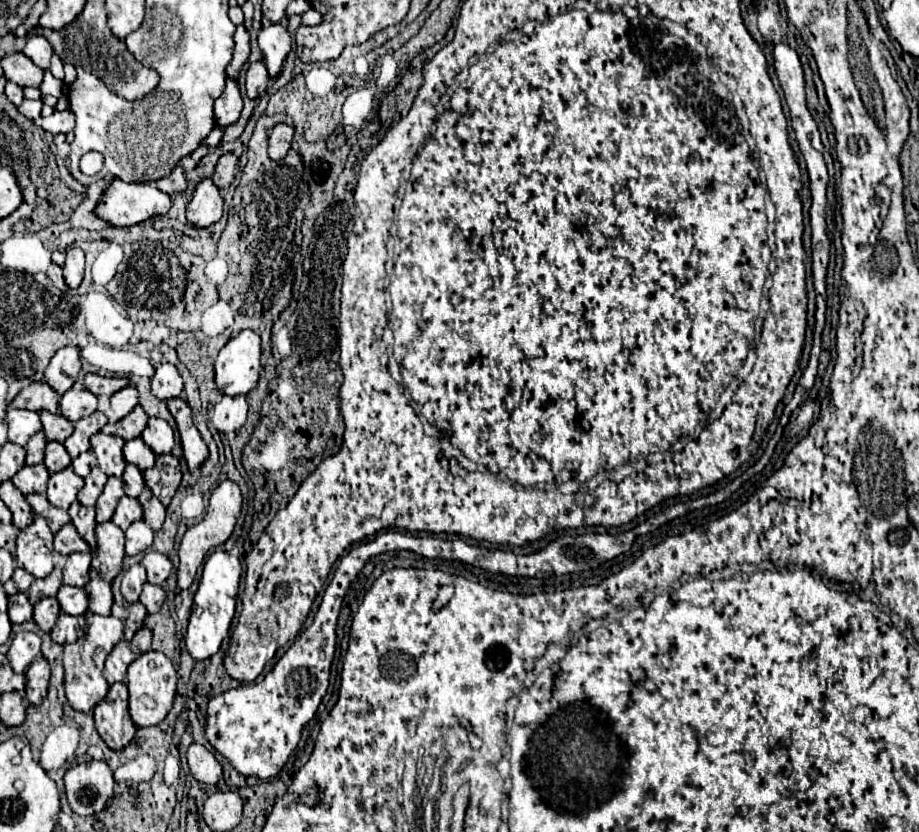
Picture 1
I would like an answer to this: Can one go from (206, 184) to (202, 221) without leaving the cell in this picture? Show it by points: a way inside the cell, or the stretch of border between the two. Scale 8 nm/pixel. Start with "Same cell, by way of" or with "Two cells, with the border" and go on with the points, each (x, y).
Same cell, by way of (203, 203)

